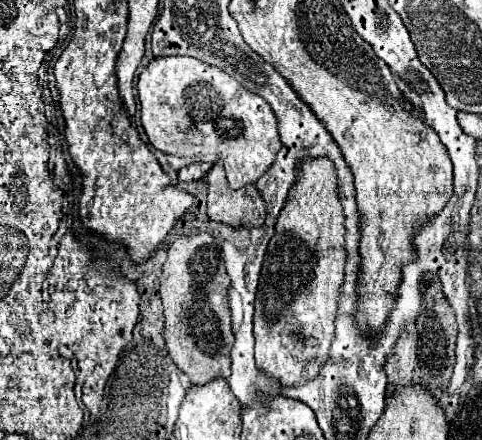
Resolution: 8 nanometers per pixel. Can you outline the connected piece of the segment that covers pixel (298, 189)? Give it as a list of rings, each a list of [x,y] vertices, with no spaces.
[[[307,159],[299,167],[297,185],[291,187],[287,205],[277,217],[275,235],[269,243],[257,299],[255,299],[255,359],[261,371],[273,375],[283,385],[301,385],[319,373],[319,367],[327,361],[331,339],[335,333],[335,313],[339,287],[343,283],[345,265],[345,227],[343,211],[335,195],[335,169],[329,159]]]

